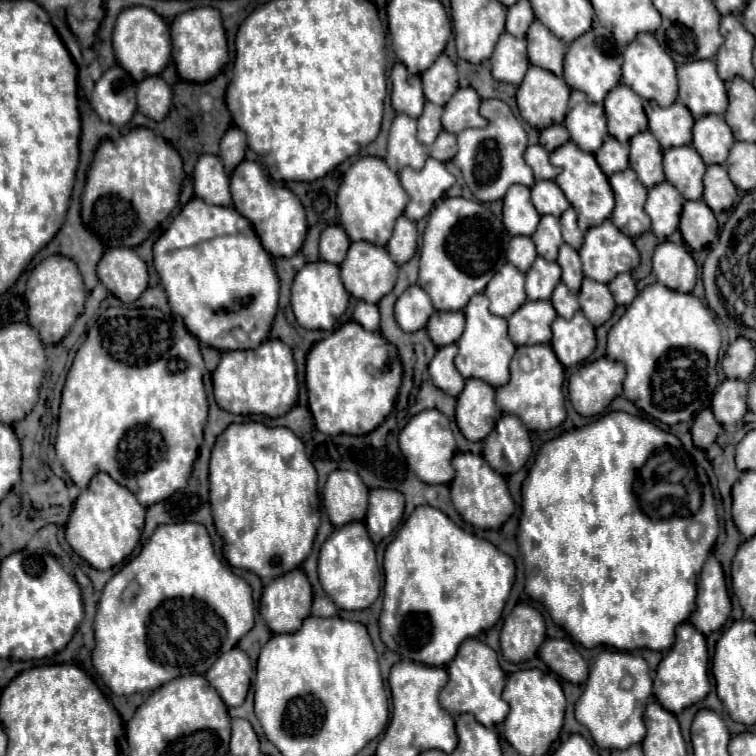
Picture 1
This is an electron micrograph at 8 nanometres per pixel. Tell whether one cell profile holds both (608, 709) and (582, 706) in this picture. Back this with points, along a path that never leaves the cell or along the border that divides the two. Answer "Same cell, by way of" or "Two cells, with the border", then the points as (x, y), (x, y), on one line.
Same cell, by way of (595, 707)

